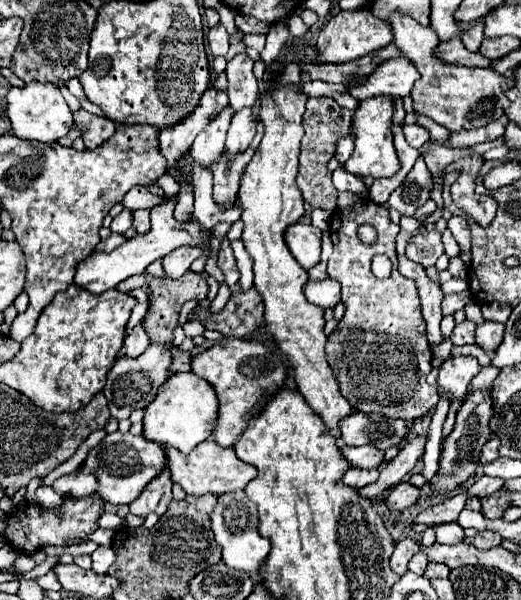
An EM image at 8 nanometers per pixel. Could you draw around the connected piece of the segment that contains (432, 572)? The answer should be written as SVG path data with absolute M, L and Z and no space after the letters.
M430 562L426 572L424 572L424 576L428 580L432 580L432 578L448 578L448 574L450 574L450 568L446 564L436 564L436 562Z

